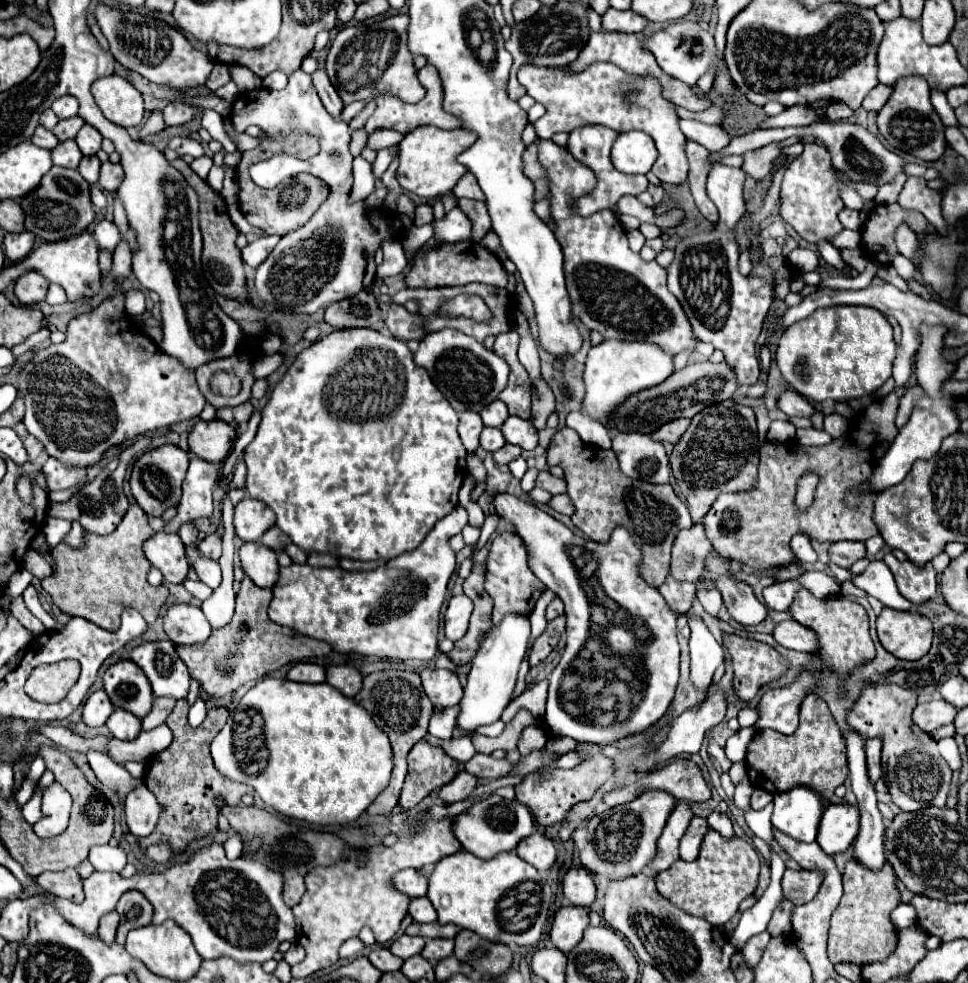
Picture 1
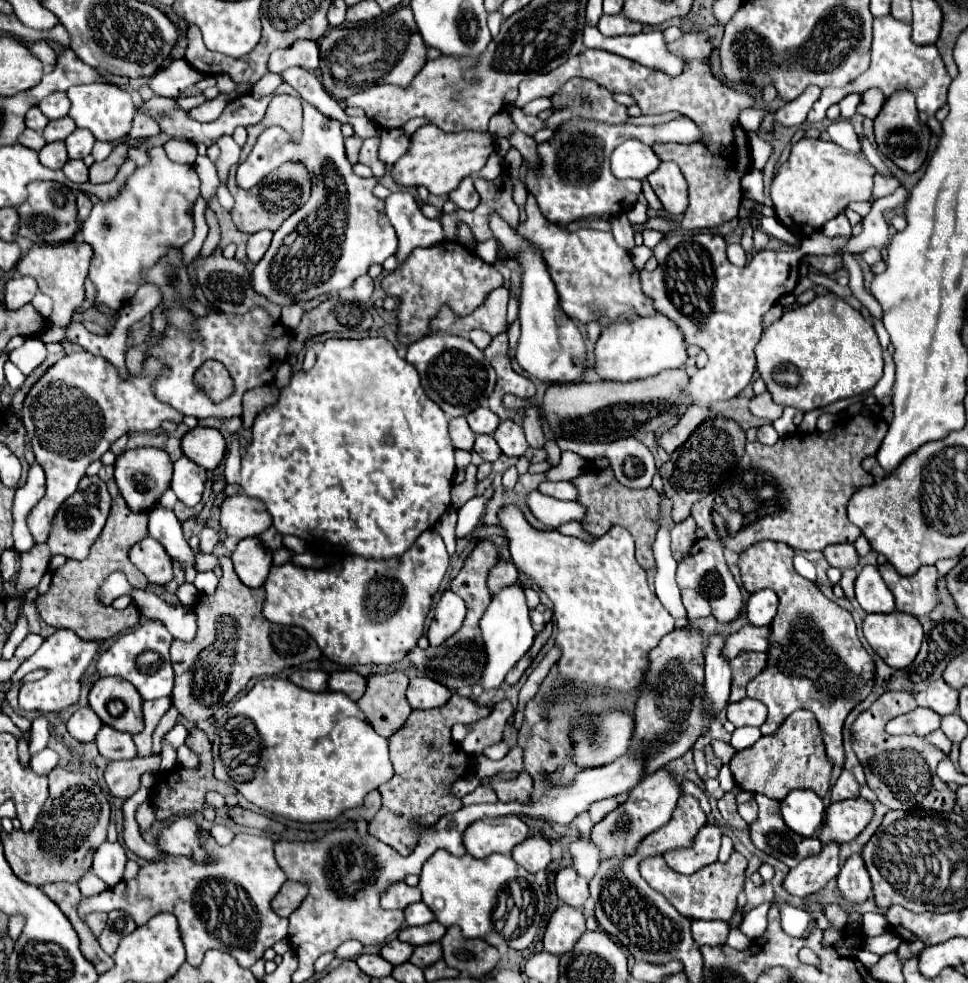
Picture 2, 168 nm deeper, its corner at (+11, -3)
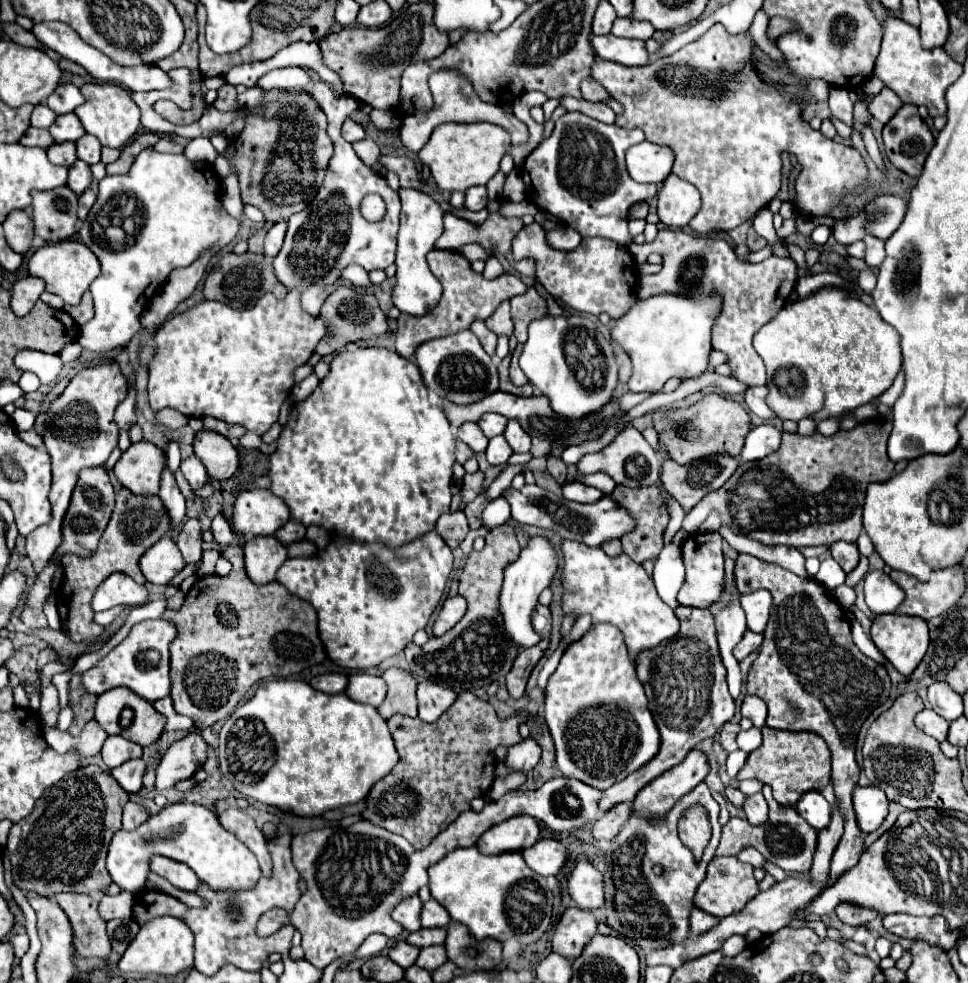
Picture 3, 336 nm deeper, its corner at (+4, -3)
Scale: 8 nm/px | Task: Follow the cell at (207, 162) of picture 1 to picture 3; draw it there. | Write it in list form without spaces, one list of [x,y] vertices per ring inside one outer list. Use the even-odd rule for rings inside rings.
[[[145,149],[139,153],[129,173],[101,179],[97,201],[93,209],[89,211],[87,221],[79,229],[81,241],[101,261],[101,275],[91,283],[91,293],[95,301],[95,317],[79,329],[77,341],[81,343],[81,347],[95,353],[105,353],[119,345],[127,345],[131,337],[141,329],[139,313],[143,313],[143,307],[155,295],[157,287],[167,281],[169,273],[173,269],[191,265],[203,249],[215,247],[219,251],[221,247],[225,247],[227,243],[235,239],[237,229],[239,229],[237,221],[229,217],[227,211],[221,207],[221,183],[211,163],[205,163],[205,161],[193,163],[193,161],[187,161],[183,155],[165,155],[153,149]],[[135,199],[143,203],[143,209],[139,203],[135,203]],[[125,209],[127,209],[127,215],[125,215]],[[141,215],[143,215],[143,221],[141,221]],[[123,225],[125,229],[131,229],[131,231],[135,229],[137,235],[127,235]]]

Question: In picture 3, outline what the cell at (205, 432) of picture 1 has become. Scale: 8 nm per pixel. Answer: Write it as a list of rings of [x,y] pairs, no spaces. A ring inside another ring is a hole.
[[[201,429],[195,435],[193,447],[195,447],[195,455],[205,465],[209,477],[223,481],[235,473],[239,465],[237,449],[231,445],[227,437],[213,433],[209,429]]]

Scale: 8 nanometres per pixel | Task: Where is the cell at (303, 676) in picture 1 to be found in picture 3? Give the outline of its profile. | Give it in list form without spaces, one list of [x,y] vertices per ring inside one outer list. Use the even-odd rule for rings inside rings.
[[[325,673],[325,675],[317,675],[311,681],[311,687],[323,691],[323,693],[341,693],[347,687],[347,675],[341,673]]]

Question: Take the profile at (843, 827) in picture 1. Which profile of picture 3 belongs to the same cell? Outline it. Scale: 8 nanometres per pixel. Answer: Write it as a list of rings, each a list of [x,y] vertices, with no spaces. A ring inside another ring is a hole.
[[[857,787],[853,791],[855,821],[863,833],[875,831],[887,817],[887,797],[879,787]]]

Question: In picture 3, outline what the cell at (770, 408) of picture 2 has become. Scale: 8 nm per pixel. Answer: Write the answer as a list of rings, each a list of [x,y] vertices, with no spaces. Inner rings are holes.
[[[749,387],[745,393],[745,403],[747,407],[761,419],[775,419],[777,415],[771,411],[771,407],[767,407],[767,387]]]

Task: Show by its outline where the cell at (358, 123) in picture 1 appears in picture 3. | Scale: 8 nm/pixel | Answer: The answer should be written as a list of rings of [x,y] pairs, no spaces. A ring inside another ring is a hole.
[[[349,117],[349,119],[345,119],[341,133],[343,133],[343,137],[345,137],[349,143],[361,141],[361,139],[365,137],[365,129],[363,129],[359,123],[355,123],[351,117]]]

